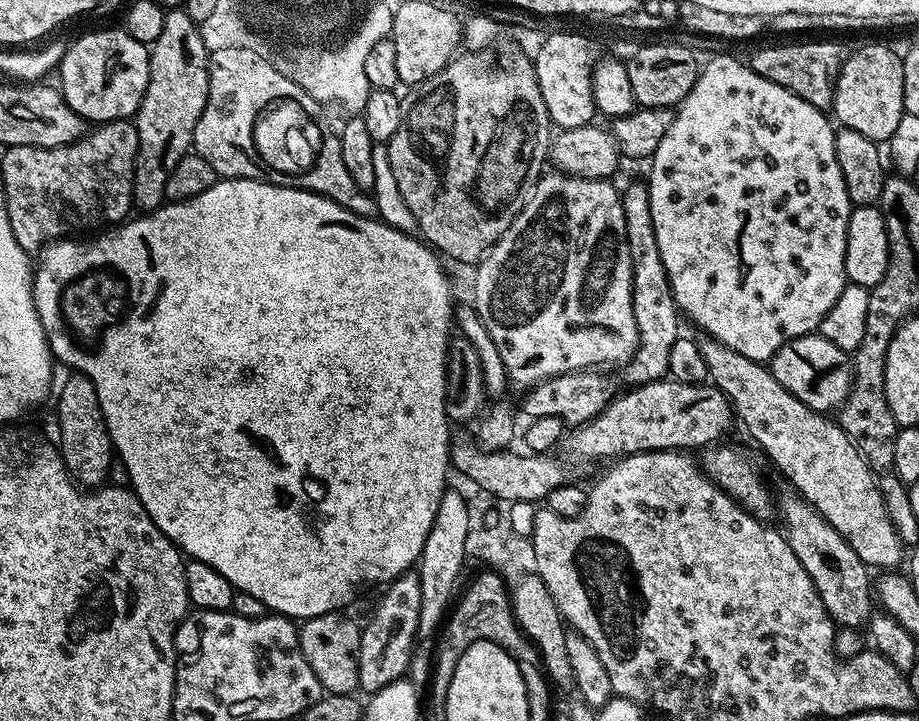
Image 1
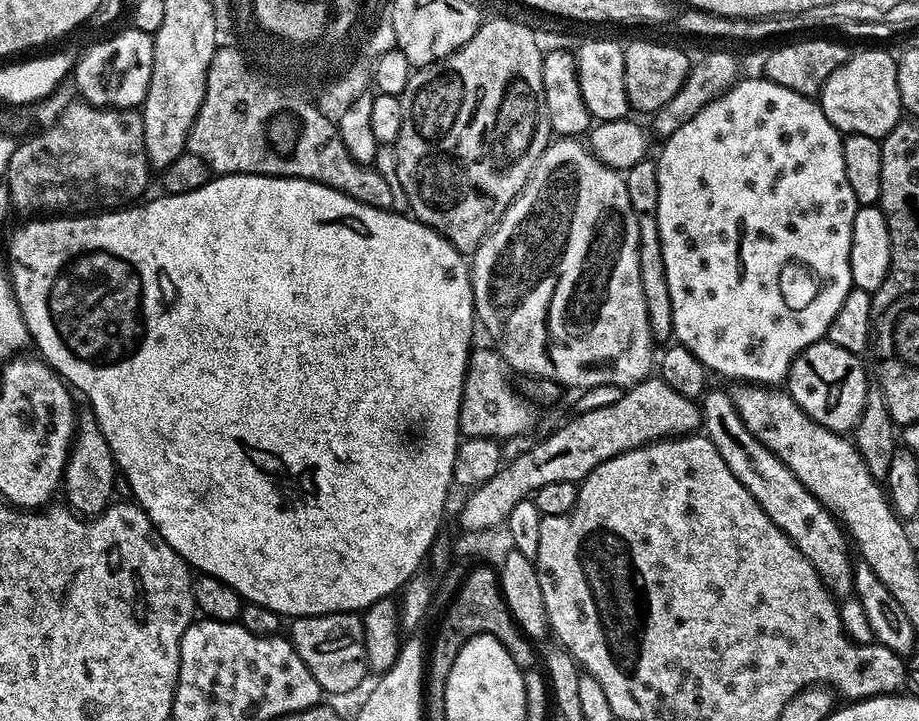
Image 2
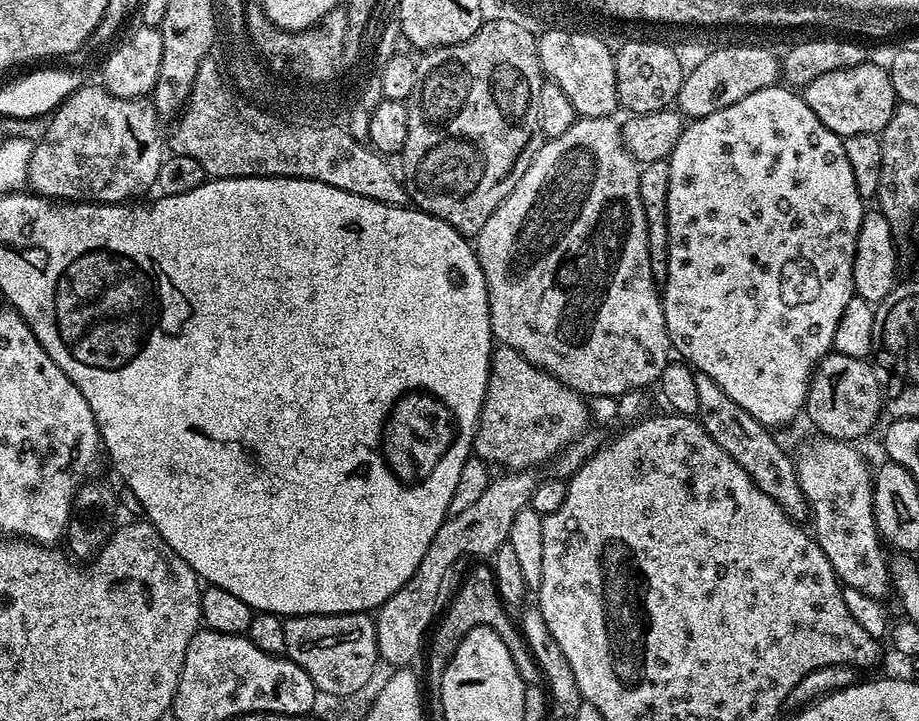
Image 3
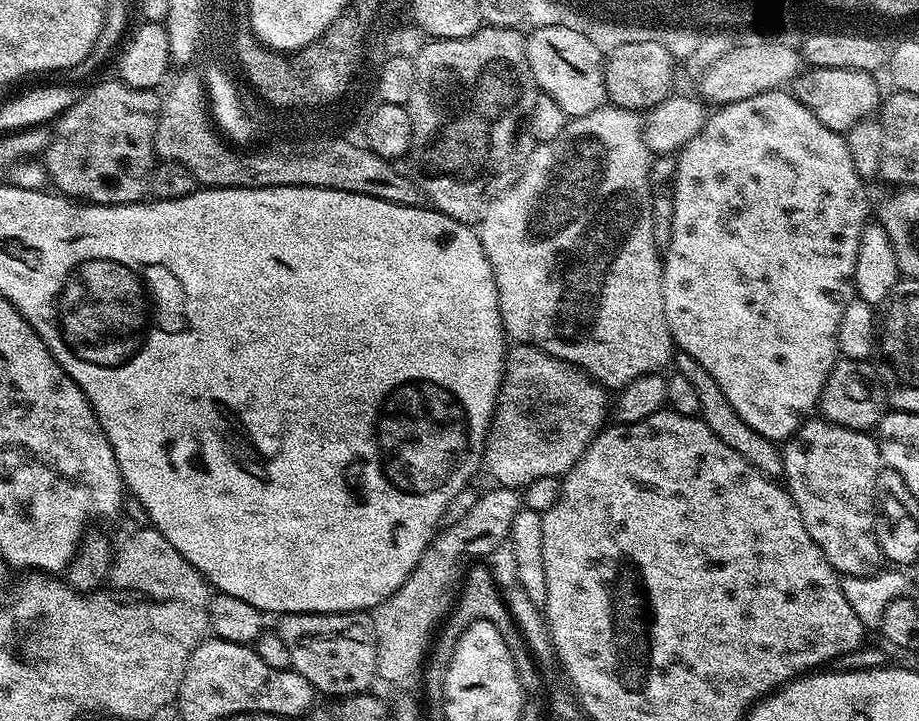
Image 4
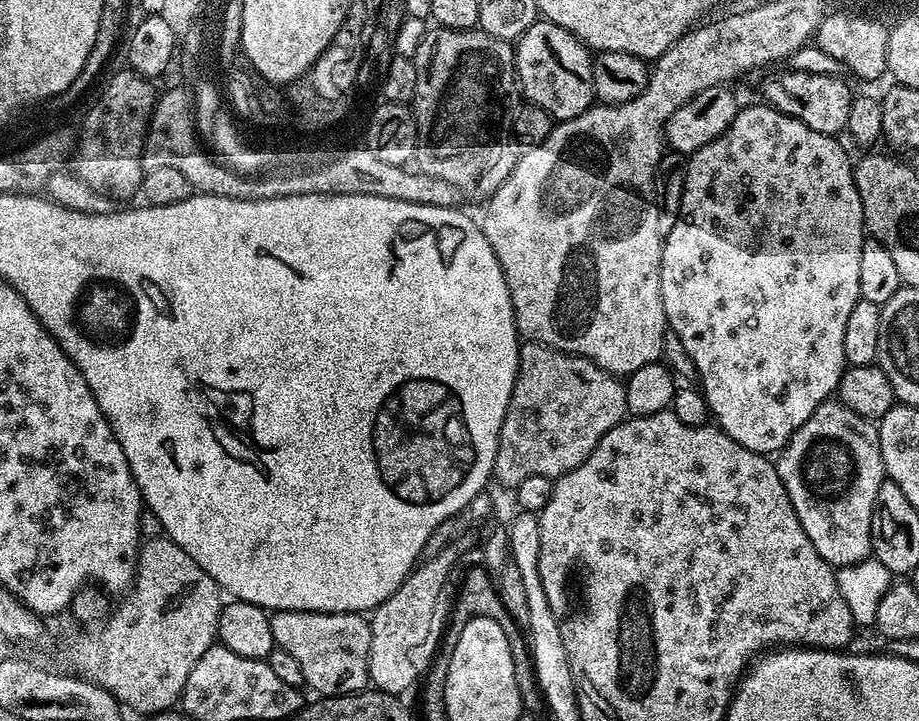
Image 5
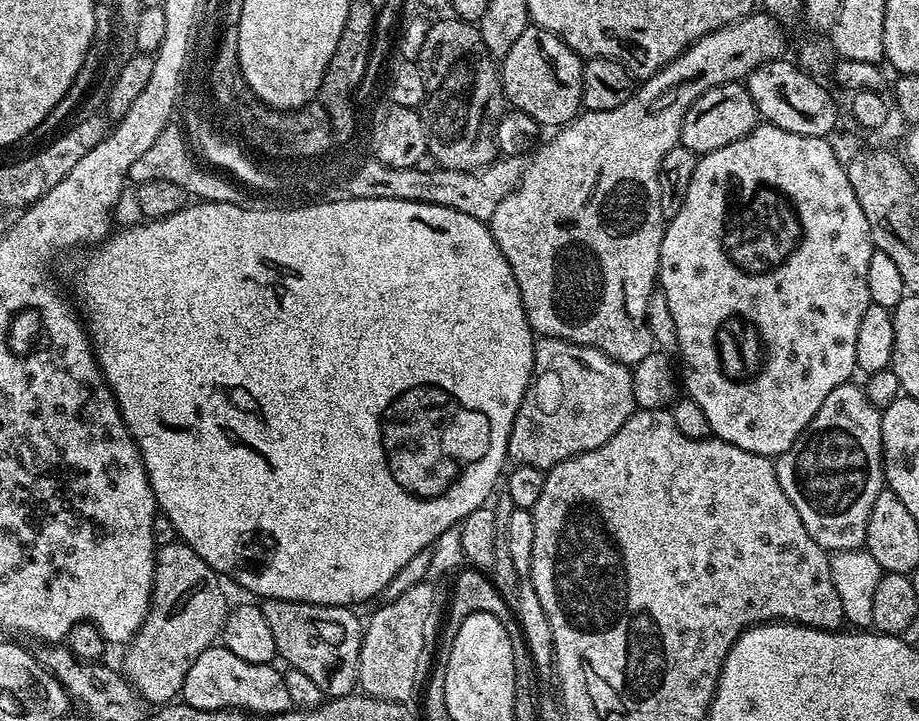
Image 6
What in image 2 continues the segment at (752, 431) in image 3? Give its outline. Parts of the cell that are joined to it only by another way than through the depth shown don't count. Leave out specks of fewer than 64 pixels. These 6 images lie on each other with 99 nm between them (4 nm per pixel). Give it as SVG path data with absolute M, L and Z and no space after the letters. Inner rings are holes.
M705 391L702 397L702 432L710 442L714 442L714 450L722 454L722 462L730 466L730 474L754 494L758 506L794 542L794 546L814 566L814 570L822 578L828 591L837 598L848 598L853 595L852 569L854 560L848 557L849 541L842 529L842 525L833 516L824 503L766 446L762 444L746 428L746 423L738 414L731 395L725 392Z

